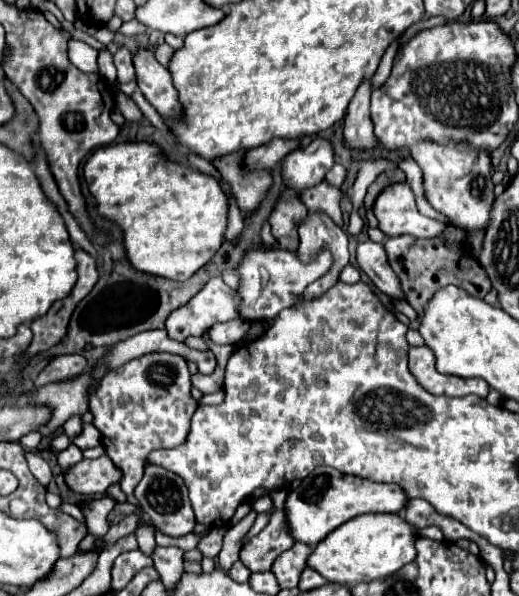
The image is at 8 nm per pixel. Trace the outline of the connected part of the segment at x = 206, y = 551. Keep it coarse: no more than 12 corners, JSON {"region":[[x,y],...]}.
{"region":[[211,529],[197,549],[203,557],[217,557],[227,529]]}

